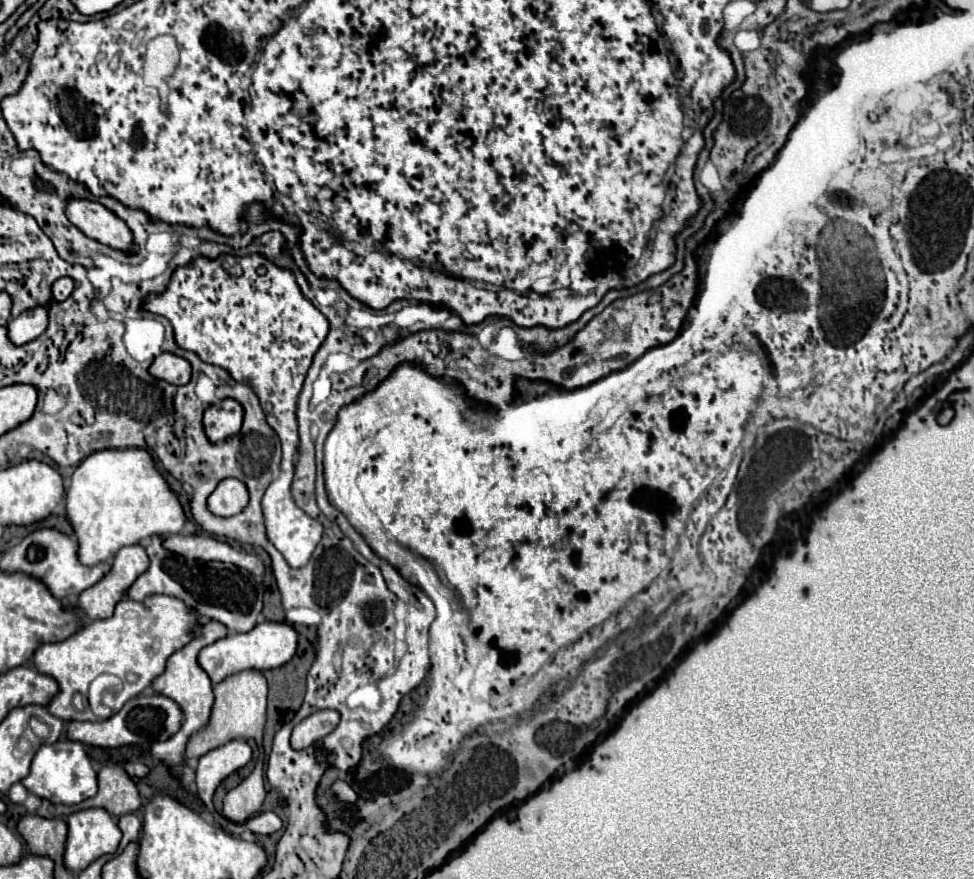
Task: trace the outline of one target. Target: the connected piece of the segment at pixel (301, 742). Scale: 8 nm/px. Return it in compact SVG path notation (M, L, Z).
M336 710L314 712L312 716L304 718L300 724L294 726L290 746L294 750L304 750L304 748L312 746L316 740L330 734L338 726L338 722L340 722L340 714Z

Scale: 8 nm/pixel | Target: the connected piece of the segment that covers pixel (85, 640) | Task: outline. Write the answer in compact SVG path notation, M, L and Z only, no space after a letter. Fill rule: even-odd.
M124 596L110 618L86 622L76 634L62 642L42 644L34 652L34 666L40 674L52 676L58 682L58 694L48 704L48 712L56 718L70 722L70 720L98 720L98 716L92 714L90 708L84 712L78 712L72 704L74 694L88 692L90 682L100 674L114 674L122 680L122 690L106 698L106 706L112 708L112 712L118 712L130 698L138 696L144 688L152 684L156 676L164 672L164 664L172 652L182 648L182 644L190 642L192 630L198 624L196 612L186 608L182 600L172 596L148 596L142 602L130 600ZM126 674L136 674L136 682L128 682Z

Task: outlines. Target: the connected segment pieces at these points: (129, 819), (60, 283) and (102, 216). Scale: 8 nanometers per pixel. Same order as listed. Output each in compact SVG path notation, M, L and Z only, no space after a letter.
M124 814L118 818L118 826L120 830L124 832L124 838L122 838L122 850L128 842L136 842L138 840L138 832L142 828L142 822L138 820L136 814Z
M60 278L54 282L52 292L54 292L54 300L66 300L66 296L70 296L74 288L74 282L70 278Z
M68 198L66 216L78 230L102 244L118 250L132 250L134 246L132 232L126 228L126 224L100 202L86 198Z

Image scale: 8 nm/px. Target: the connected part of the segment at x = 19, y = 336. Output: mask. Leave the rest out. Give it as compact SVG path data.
M32 308L22 312L18 318L12 318L6 328L8 328L8 338L14 346L22 346L28 344L32 340L36 340L48 324L48 316L46 316L46 308Z

